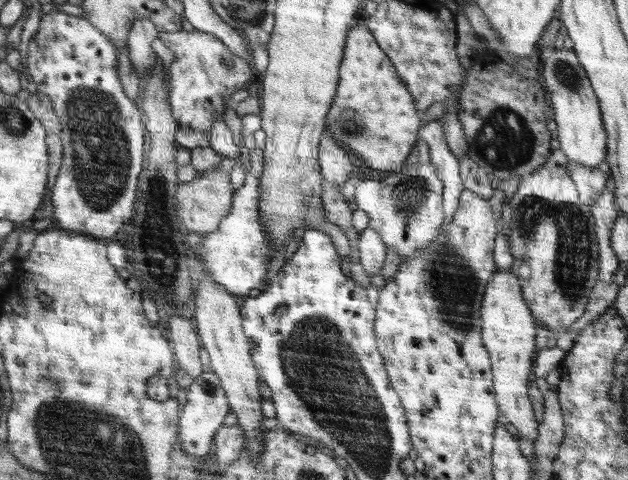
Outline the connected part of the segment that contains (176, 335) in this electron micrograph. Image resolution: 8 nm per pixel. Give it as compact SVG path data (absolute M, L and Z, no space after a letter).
M172 313L170 317L170 341L174 343L174 351L177 352L179 368L187 371L193 379L204 373L203 365L198 353L200 353L200 341L194 327L182 319L178 313Z

